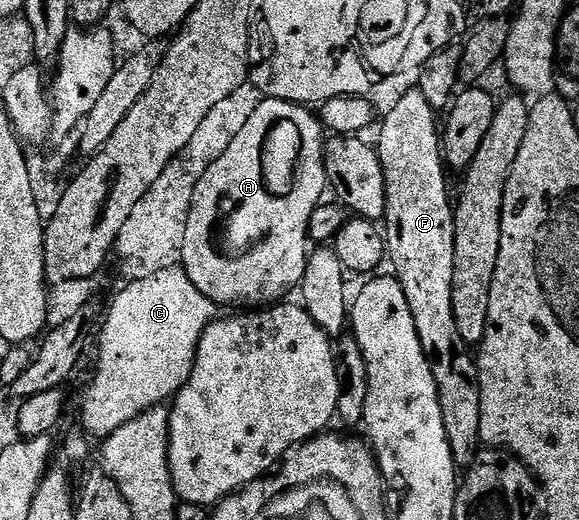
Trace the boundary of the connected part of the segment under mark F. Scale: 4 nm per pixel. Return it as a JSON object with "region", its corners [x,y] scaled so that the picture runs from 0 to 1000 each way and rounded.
{"region":[[[722,167],[705,171],[655,235],[653,292],[667,344],[667,494],[684,519],[680,531],[708,583],[722,652],[746,702],[770,813],[770,844],[789,896],[820,890],[832,863],[829,844],[829,729],[812,665],[791,644],[781,596],[784,460],[788,413],[782,381],[774,381],[774,340],[767,335],[763,248],[753,240],[755,212]]]}

